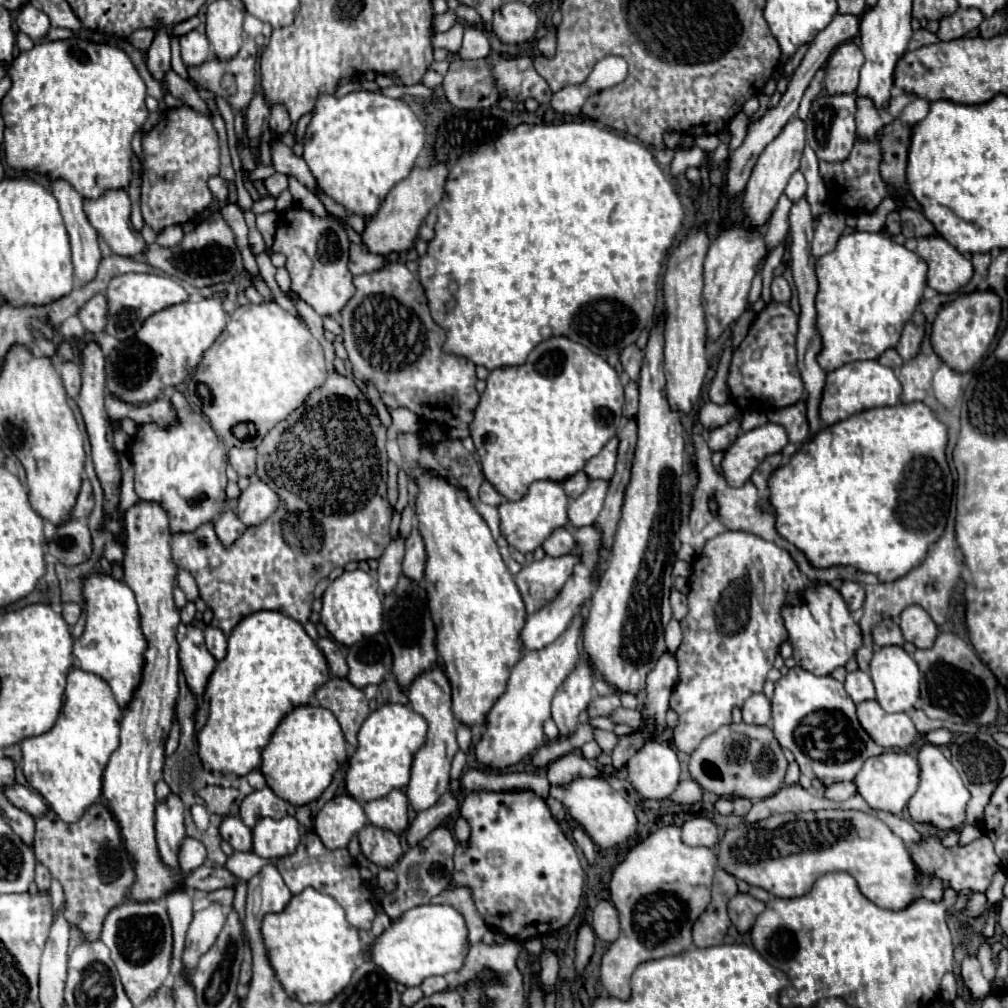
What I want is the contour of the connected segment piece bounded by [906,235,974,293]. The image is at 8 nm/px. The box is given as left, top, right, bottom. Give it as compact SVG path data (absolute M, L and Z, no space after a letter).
M940 235L908 239L906 247L928 263L928 285L938 293L954 293L974 275L972 261Z

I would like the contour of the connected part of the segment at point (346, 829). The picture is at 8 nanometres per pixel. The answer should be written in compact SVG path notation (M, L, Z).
M336 795L314 817L314 831L328 849L348 847L350 839L366 825L362 805L350 795Z

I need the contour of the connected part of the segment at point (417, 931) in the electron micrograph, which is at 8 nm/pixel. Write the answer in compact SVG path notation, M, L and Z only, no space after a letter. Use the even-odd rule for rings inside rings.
M418 905L406 911L398 921L392 921L380 937L374 939L372 961L380 965L394 981L414 987L432 975L458 971L470 950L468 927L464 915L452 905ZM434 965L438 965L434 969Z

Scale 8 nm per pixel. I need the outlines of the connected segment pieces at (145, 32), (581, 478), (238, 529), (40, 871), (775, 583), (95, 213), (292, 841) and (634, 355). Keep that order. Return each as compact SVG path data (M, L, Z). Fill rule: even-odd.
M140 29L140 31L136 31L134 35L130 35L128 37L128 41L140 51L144 60L147 60L147 52L154 38L154 30L153 29Z
M578 471L576 475L568 477L562 485L564 485L564 491L568 493L568 497L570 497L570 499L574 499L574 497L580 497L580 495L586 491L588 483L590 483L588 475L586 475L584 471Z
M224 511L216 521L216 535L224 547L230 547L244 531L246 531L246 525L238 519L234 511Z
M38 863L36 867L36 887L38 887L38 893L48 893L50 891L50 873L48 869L44 869L44 865Z
M724 531L714 539L706 541L704 551L692 563L688 595L690 611L686 619L680 621L684 633L682 643L676 651L676 659L680 663L680 677L670 697L670 707L680 717L678 725L674 727L674 745L678 751L690 755L704 737L712 735L720 725L732 723L732 707L742 707L742 703L752 693L762 691L778 647L788 639L780 609L782 605L796 605L802 589L802 573L798 571L788 551L780 549L778 545L744 531Z
M110 189L100 199L84 201L84 211L88 221L98 231L98 235L110 245L110 249L120 257L140 257L146 243L140 233L132 229L130 213L132 201L124 189Z
M294 817L260 819L254 827L254 853L264 859L278 859L296 851L300 843L300 823Z
M630 345L628 349L624 349L624 353L620 355L620 363L622 363L624 373L630 377L630 381L638 381L640 379L642 351L636 345Z

